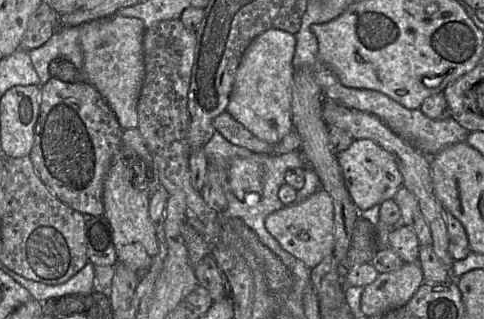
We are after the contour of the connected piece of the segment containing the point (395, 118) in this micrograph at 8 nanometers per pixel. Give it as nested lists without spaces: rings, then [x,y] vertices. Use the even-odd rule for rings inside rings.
[[[304,20],[301,21],[300,30],[294,35],[296,37],[296,48],[293,66],[296,69],[308,69],[322,88],[324,97],[332,99],[349,109],[376,115],[395,134],[428,158],[434,156],[449,145],[466,140],[468,130],[452,117],[443,120],[431,119],[421,112],[419,108],[408,109],[381,92],[371,89],[357,89],[344,86],[331,71],[329,66],[320,60],[319,51],[316,52],[316,50],[318,50],[318,45],[315,43],[315,38],[309,25],[304,25]]]

